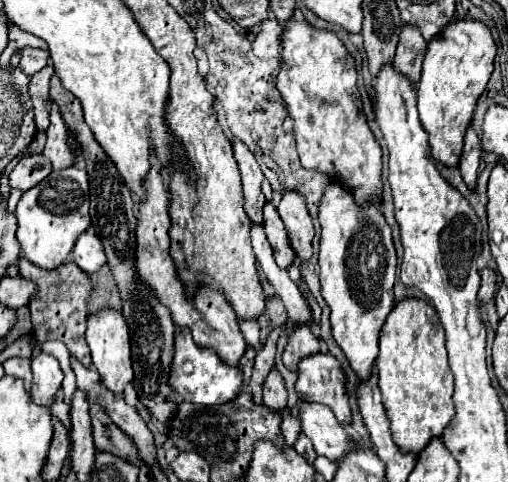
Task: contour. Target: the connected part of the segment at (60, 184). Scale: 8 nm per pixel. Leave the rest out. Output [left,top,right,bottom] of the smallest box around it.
[17,167,89,269]

